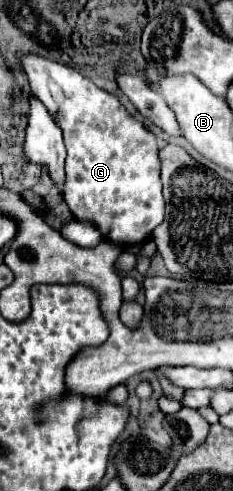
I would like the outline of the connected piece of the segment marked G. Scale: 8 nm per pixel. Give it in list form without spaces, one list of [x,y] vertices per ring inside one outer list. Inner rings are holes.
[[[23,55],[21,63],[31,91],[47,105],[63,131],[67,147],[65,203],[73,217],[93,223],[103,239],[115,245],[131,247],[149,241],[155,227],[163,223],[165,207],[155,135],[131,117],[115,95],[99,89],[79,71],[39,55]]]

